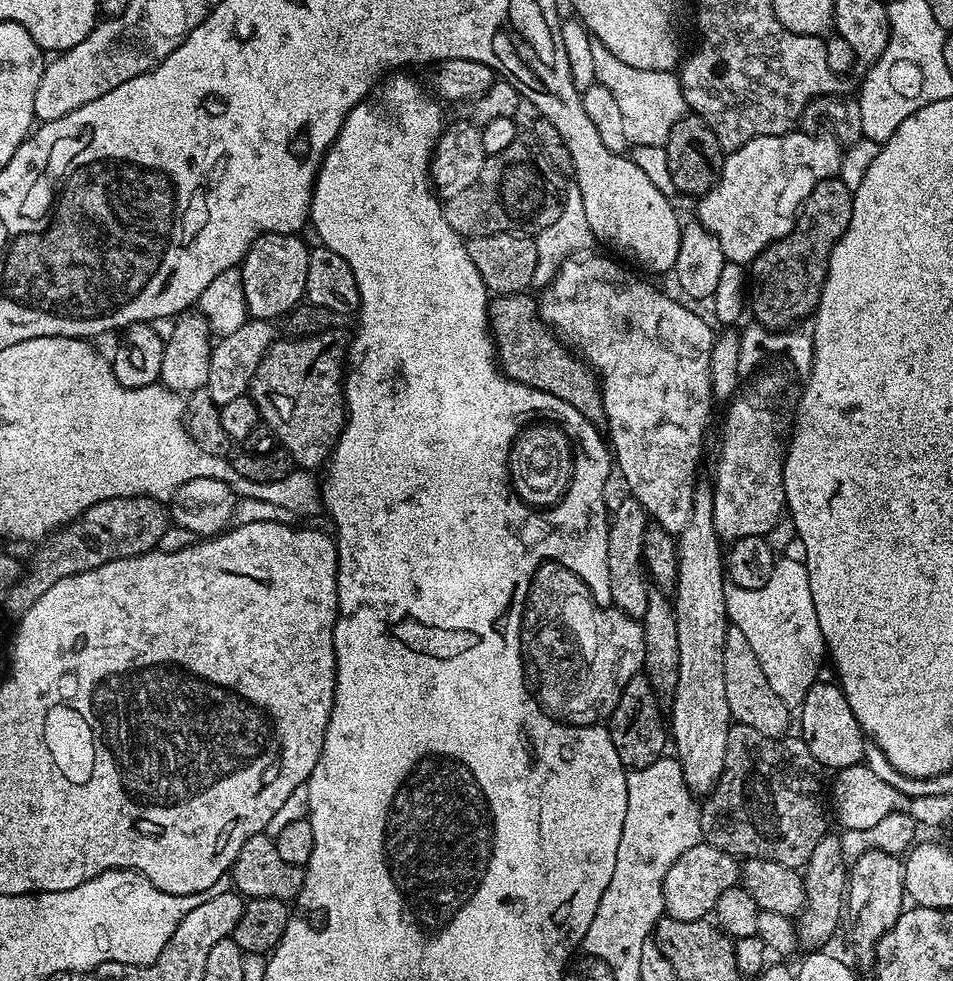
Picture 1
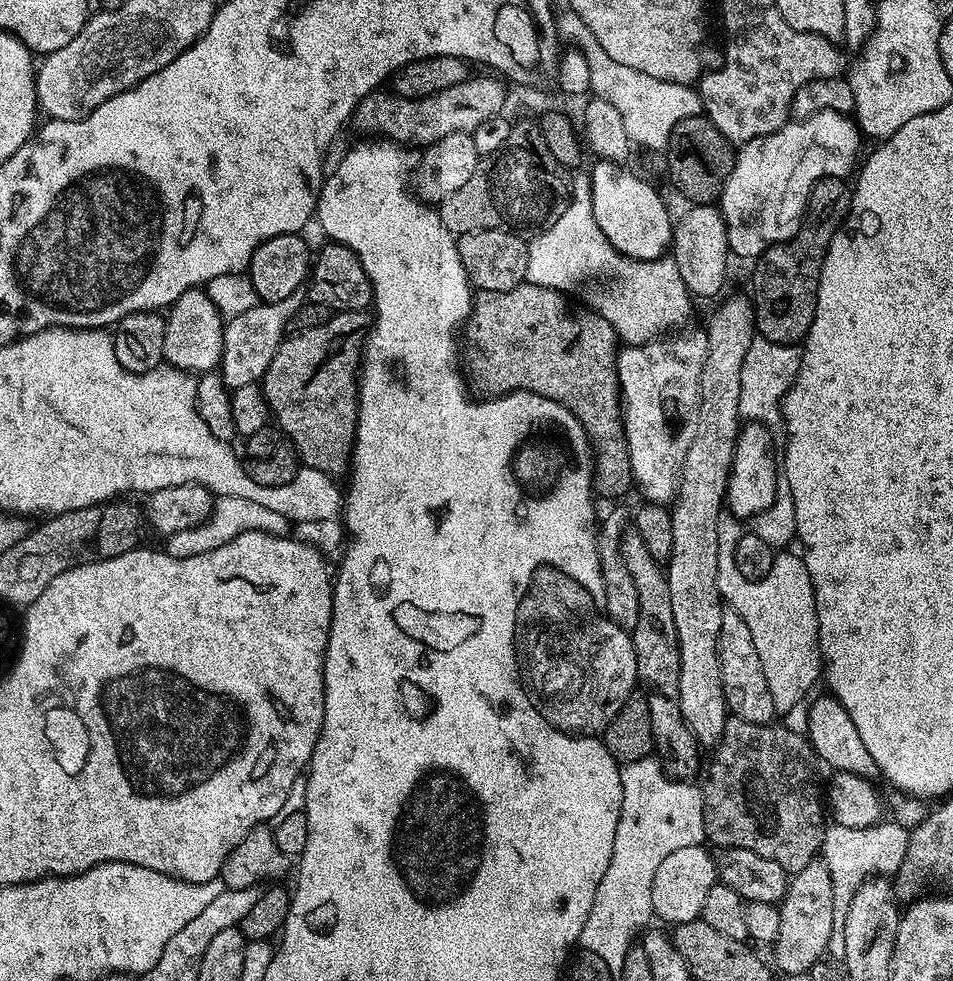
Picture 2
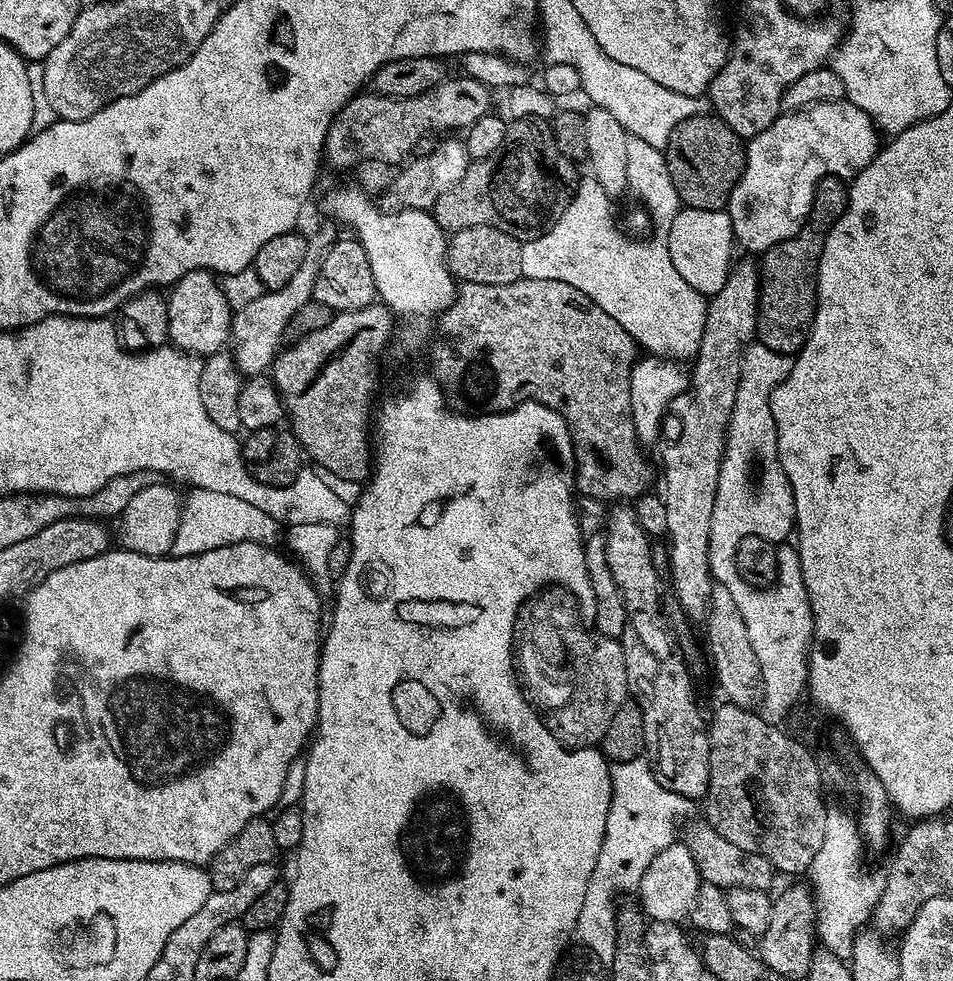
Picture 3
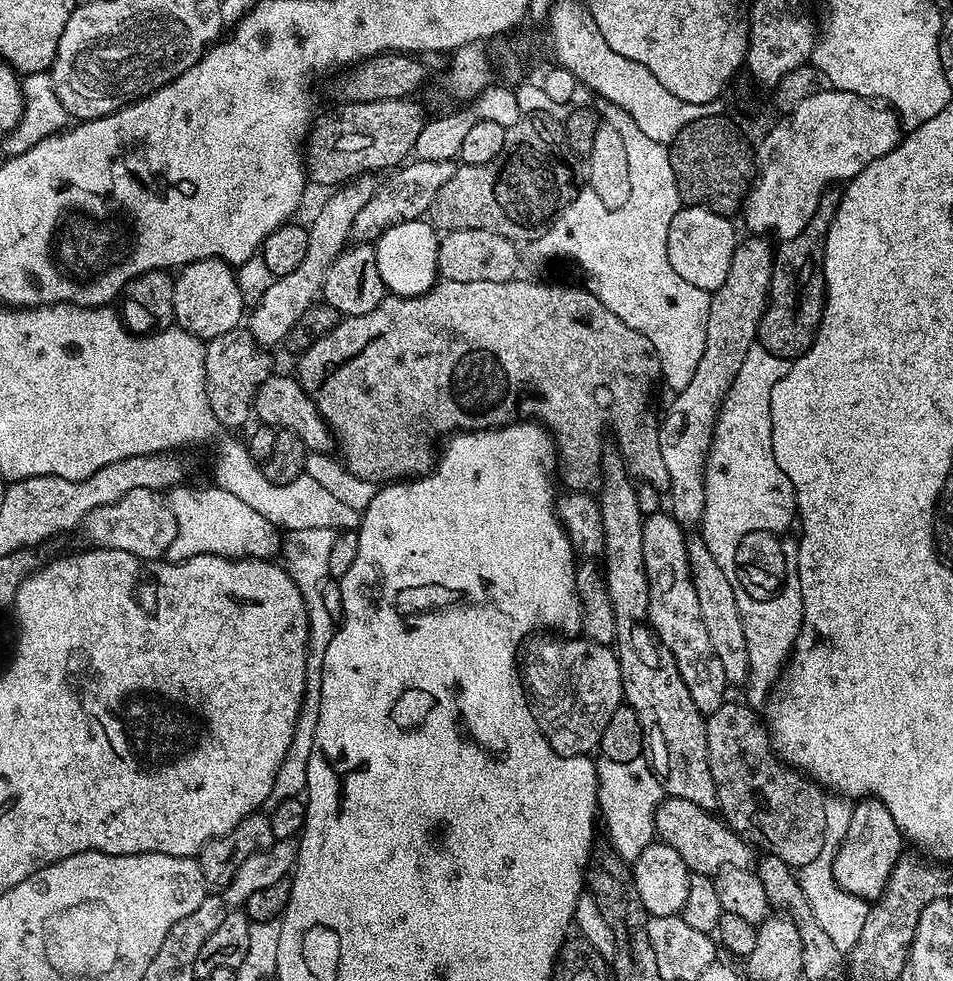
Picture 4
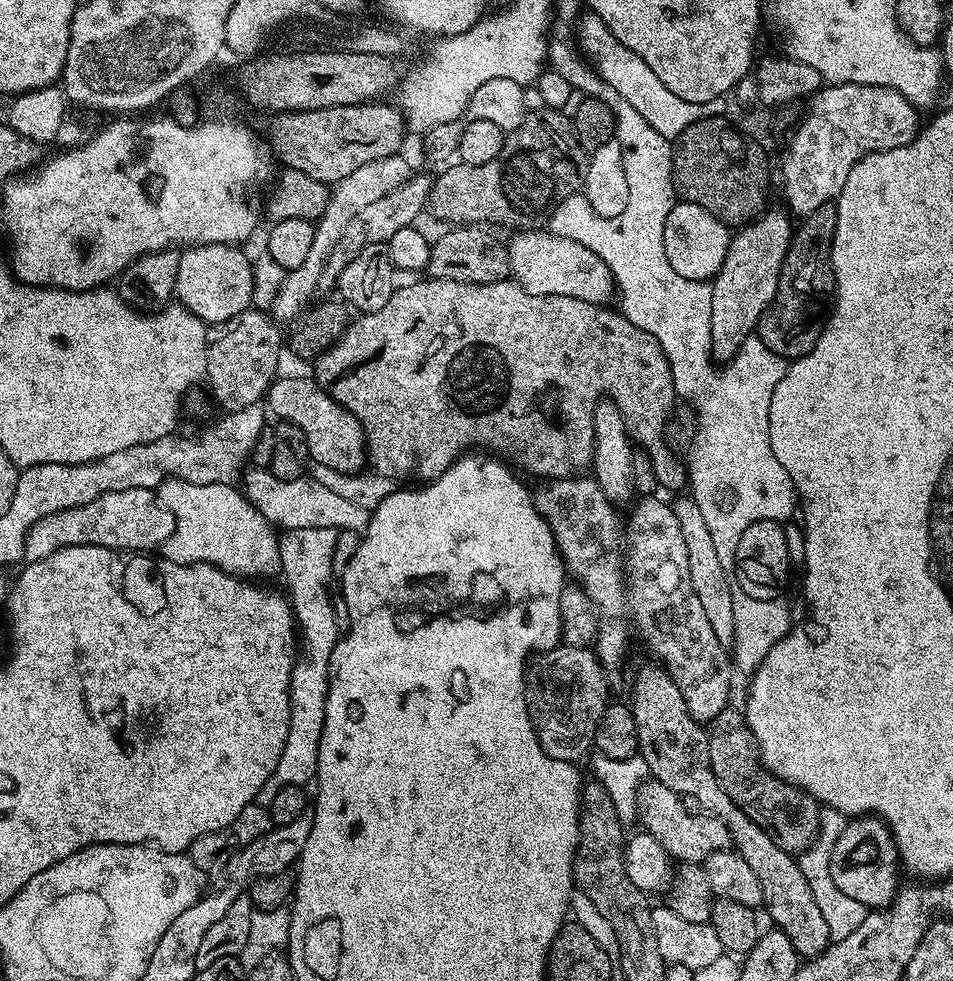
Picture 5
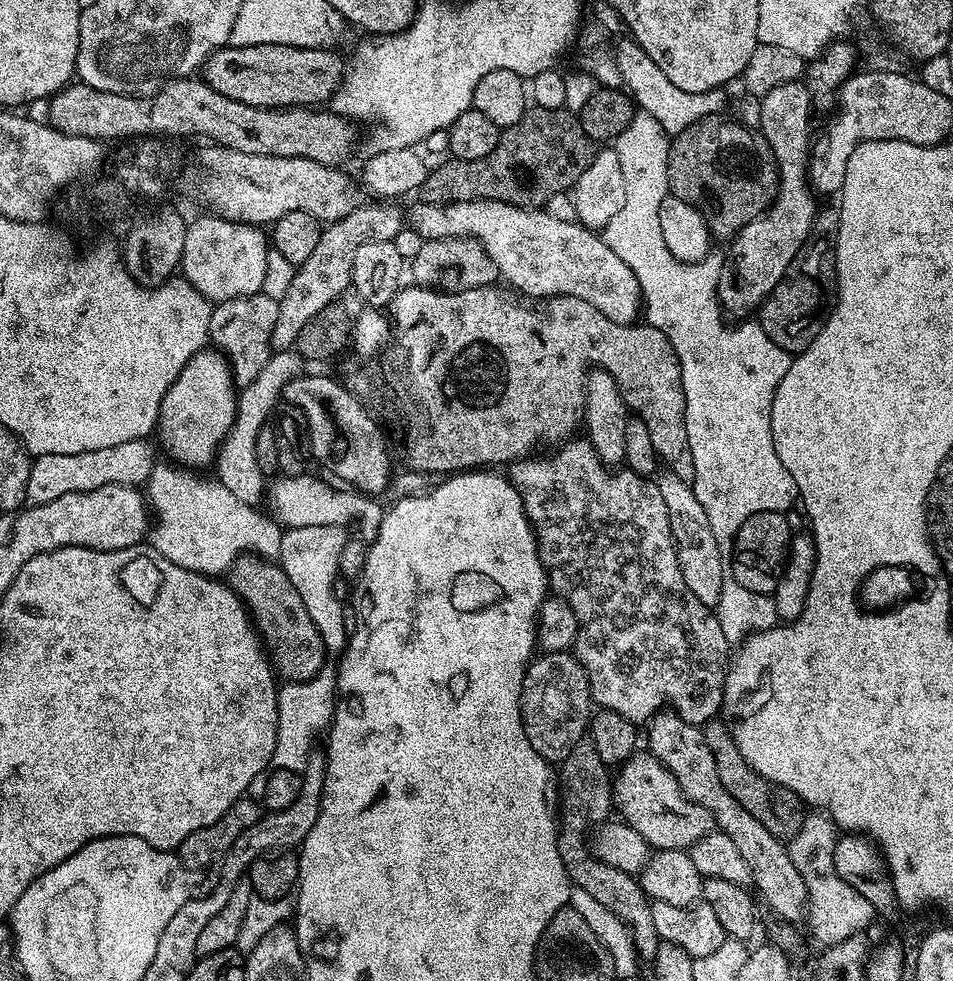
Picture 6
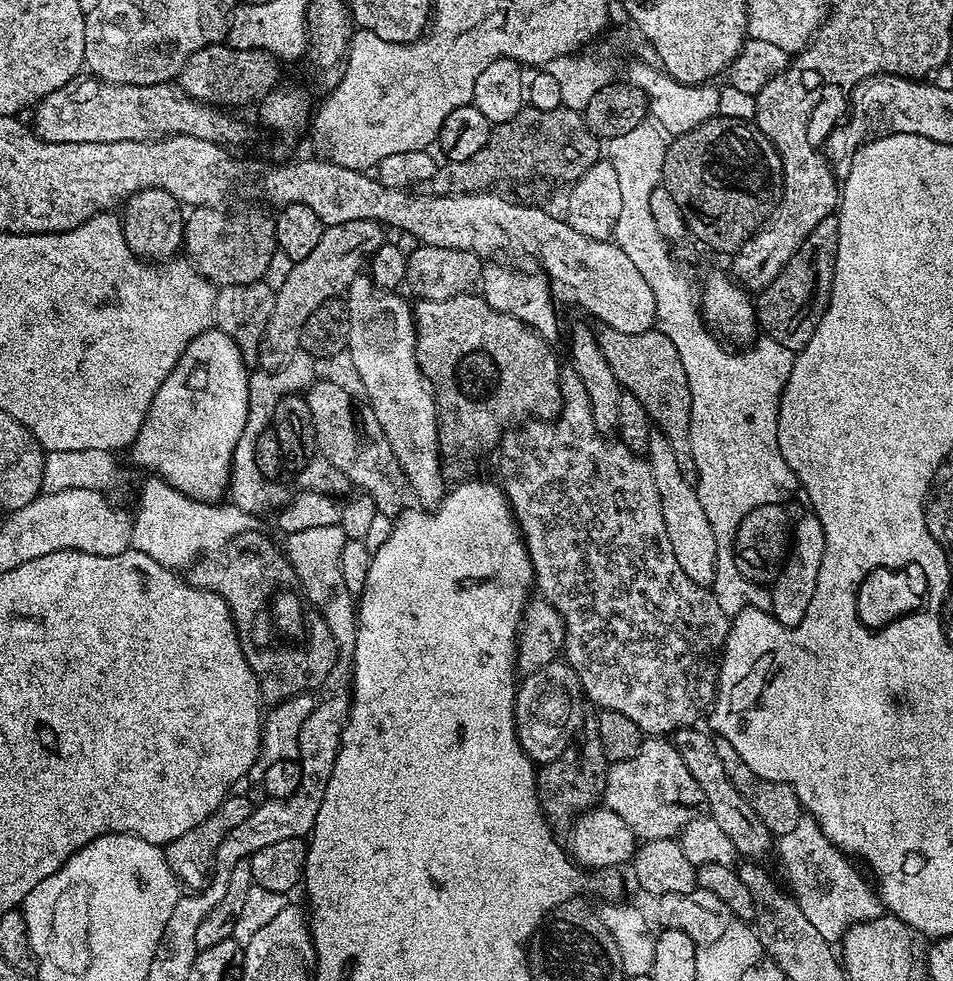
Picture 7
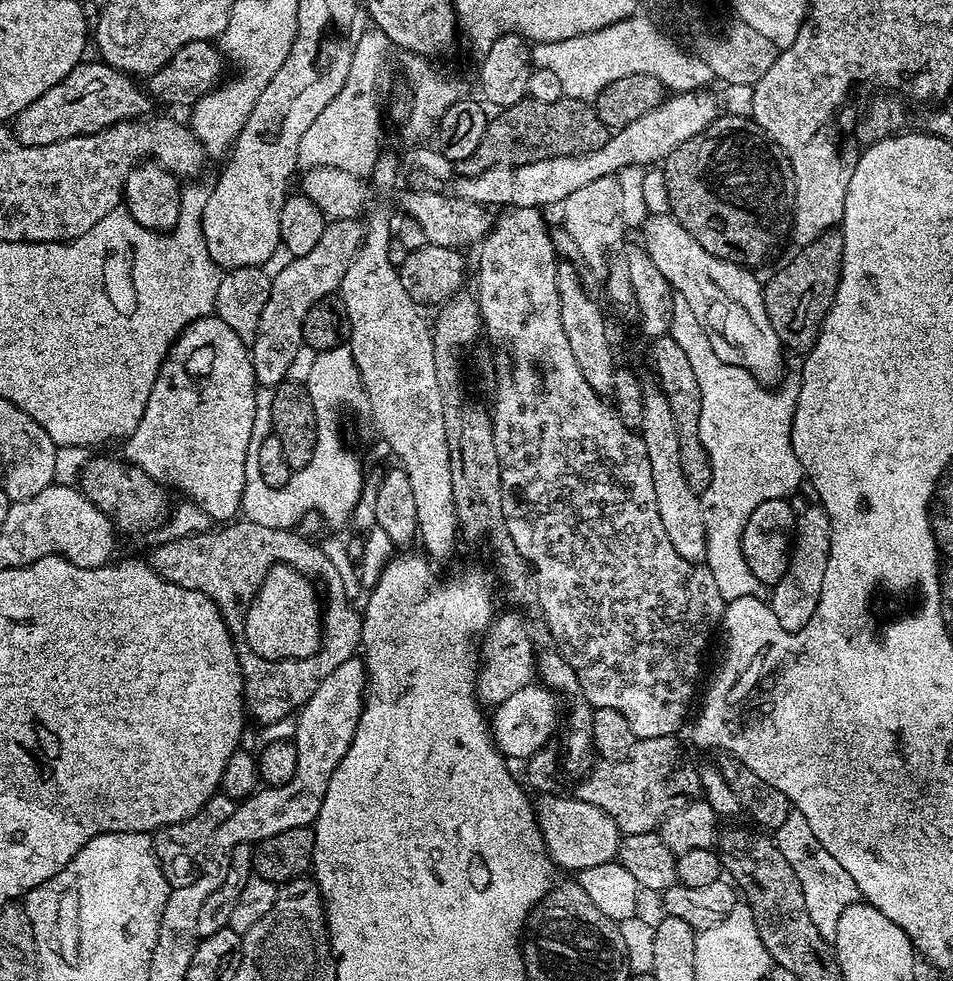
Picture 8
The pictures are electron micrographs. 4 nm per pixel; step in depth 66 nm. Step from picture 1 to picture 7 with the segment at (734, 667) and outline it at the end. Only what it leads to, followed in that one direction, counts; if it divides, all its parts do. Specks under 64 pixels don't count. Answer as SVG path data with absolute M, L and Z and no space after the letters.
M659 430L653 431L646 459L654 474L654 486L658 486L658 502L662 506L662 522L666 522L666 538L670 538L670 550L674 550L674 558L678 558L682 574L701 586L711 585L718 546L714 542L714 530L710 530L706 510L702 510L702 502L698 502L695 483L684 477L678 466L678 458L674 458L671 442Z

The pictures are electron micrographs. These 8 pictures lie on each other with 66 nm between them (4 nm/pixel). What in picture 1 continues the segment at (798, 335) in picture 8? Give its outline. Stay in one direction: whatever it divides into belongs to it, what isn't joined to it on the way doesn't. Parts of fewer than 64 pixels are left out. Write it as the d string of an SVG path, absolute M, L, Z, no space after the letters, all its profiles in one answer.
M833 178L818 182L804 200L796 217L796 224L782 238L778 238L752 259L750 265L750 316L757 324L773 330L788 330L799 320L815 313L820 304L824 279L832 247L848 228L852 213L853 189Z

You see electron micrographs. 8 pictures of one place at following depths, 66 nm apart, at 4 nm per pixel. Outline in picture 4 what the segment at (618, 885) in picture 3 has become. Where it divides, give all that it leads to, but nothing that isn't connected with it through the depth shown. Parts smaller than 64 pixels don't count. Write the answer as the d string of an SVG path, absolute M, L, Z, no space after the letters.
M600 756L596 760L598 794L596 803L602 817L602 828L608 831L611 851L621 858L635 858L656 836L656 808L666 794L652 773L647 759L634 762L610 762L610 758Z

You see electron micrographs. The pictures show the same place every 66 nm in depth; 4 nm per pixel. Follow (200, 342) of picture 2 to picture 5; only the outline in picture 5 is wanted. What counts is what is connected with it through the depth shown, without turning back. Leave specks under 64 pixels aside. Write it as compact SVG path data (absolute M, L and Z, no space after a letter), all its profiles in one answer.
M197 244L180 252L175 299L209 326L219 326L239 312L249 311L252 303L252 266L245 249L230 244Z

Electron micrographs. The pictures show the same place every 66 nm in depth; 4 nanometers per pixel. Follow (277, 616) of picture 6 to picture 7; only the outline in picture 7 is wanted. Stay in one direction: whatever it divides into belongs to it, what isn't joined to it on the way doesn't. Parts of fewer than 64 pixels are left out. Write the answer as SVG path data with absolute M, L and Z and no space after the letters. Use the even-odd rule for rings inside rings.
M255 530L242 533L225 545L222 551L224 560L201 558L186 572L189 584L202 590L210 590L224 599L226 606L232 612L233 622L238 626L250 623L263 608L265 611L273 593L283 589L285 587L283 584L288 579L291 581L294 576L287 556L284 555L278 544L275 544L270 537L263 536L261 532ZM313 619L306 628L308 644L297 648L280 648L277 652L247 653L250 666L260 680L260 695L265 701L279 702L289 700L291 696L300 696L303 692L315 693L316 688L324 684L324 679L332 672L332 663L337 663L336 643L323 620Z

